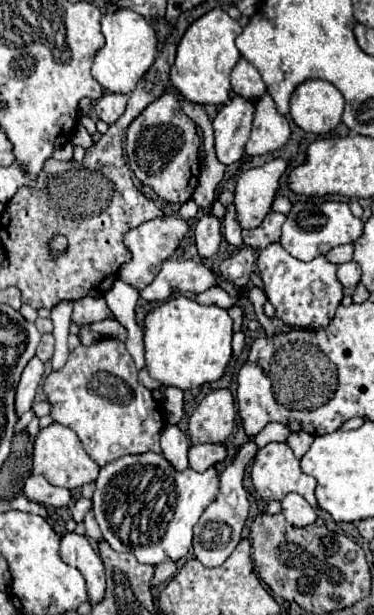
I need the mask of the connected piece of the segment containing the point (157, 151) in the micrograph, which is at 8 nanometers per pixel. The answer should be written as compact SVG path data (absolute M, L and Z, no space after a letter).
M164 93L150 103L126 129L126 155L130 169L142 185L150 187L160 199L176 205L186 203L198 185L200 145L202 139L196 123L180 109L174 93Z

